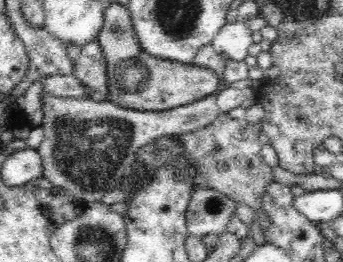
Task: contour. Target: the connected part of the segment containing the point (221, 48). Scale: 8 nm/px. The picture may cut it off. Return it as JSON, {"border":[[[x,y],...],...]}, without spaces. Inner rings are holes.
{"border":[[[239,19],[237,22],[226,22],[211,43],[217,53],[239,62],[248,55],[247,49],[254,43],[251,33],[247,21]]]}

